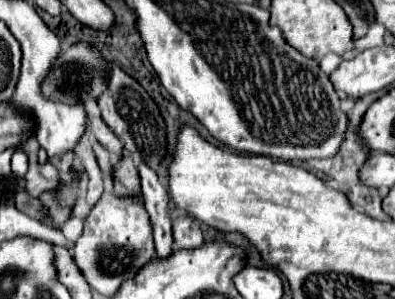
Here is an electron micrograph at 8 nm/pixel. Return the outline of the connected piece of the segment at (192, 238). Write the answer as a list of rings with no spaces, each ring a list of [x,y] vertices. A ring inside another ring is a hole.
[[[182,215],[176,217],[172,223],[174,229],[174,247],[176,249],[198,249],[204,243],[200,227],[194,223],[194,219]]]

